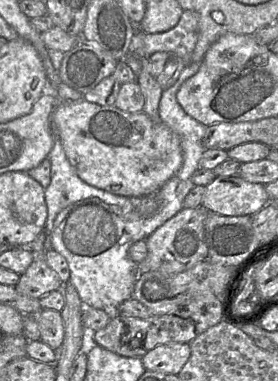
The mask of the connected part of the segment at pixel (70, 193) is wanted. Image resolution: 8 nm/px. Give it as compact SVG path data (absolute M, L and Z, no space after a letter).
M201 61L185 66L177 81L169 88L163 90L159 115L161 121L174 131L181 139L183 151L183 164L180 170L157 192L159 208L157 212L148 217L141 217L133 208L131 197L120 196L108 191L96 188L84 182L76 173L68 160L58 133L54 130L54 145L49 154L51 163L51 181L45 189L45 201L47 205L46 231L51 235L52 249L65 257L70 269L69 282L76 288L81 301L86 307L100 309L108 313L110 318L118 316L118 307L124 301L132 298L135 283L139 277L138 264L129 256L129 248L139 240L146 240L154 231L166 221L183 209L183 201L190 190L195 186L192 175L199 168L199 160L206 150L202 139L207 126L189 116L178 103L176 95L181 85L191 76L197 73Z

